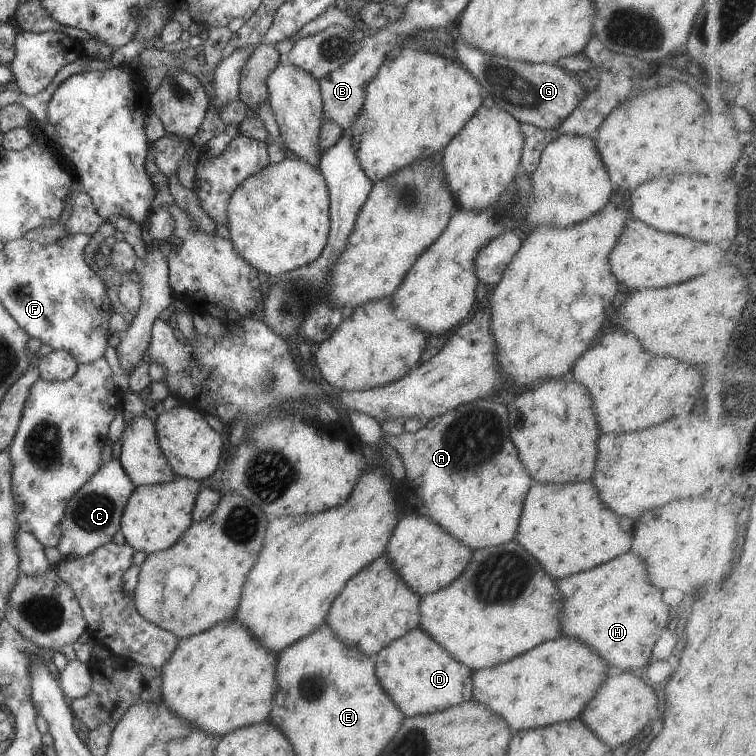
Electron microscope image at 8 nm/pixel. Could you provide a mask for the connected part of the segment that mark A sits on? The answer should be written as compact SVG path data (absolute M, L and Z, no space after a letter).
M475 399L431 417L416 432L384 435L383 440L393 449L398 450L404 464L405 482L417 484L417 488L411 486L409 492L413 492L415 496L417 490L417 494L423 496L421 504L415 506L419 514L431 519L448 535L462 542L472 551L500 545L514 539L522 502L533 480L523 468L523 463L519 462L517 450L509 440L507 410L503 404L497 404L493 400Z

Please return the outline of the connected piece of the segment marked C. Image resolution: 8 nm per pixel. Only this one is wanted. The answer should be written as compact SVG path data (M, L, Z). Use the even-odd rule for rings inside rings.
M113 458L101 464L65 506L60 524L60 539L56 546L62 558L71 560L85 556L111 541L115 531L120 528L123 507L134 487L118 460Z

